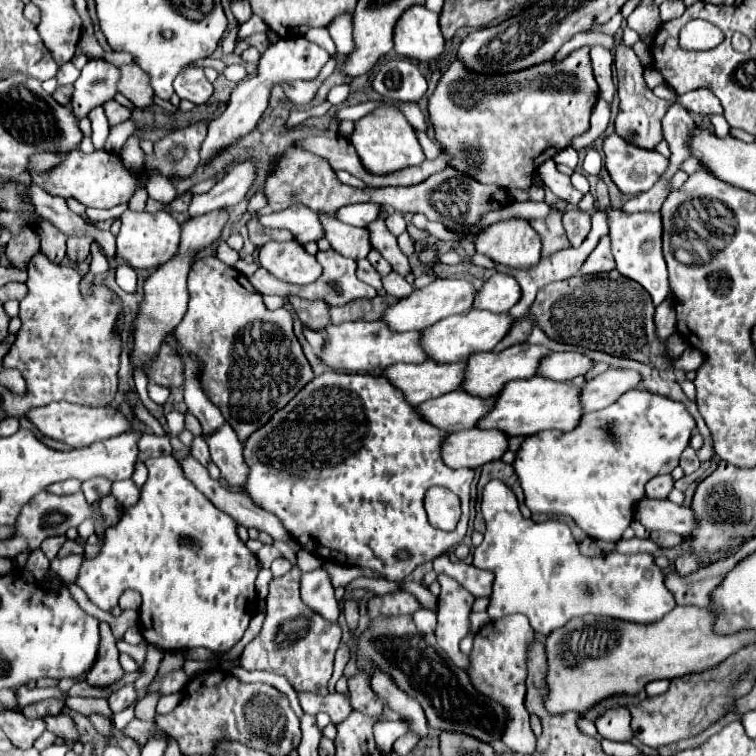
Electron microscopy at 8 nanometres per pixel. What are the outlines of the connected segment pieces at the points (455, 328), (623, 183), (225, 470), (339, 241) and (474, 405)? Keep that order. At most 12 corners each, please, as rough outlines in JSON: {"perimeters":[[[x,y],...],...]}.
{"perimeters":[[[489,310],[445,318],[423,330],[435,362],[491,352],[515,322]],[[617,134],[603,142],[605,168],[623,194],[649,190],[667,158]],[[229,424],[205,436],[221,478],[241,488],[249,468]],[[319,214],[335,252],[353,260],[369,254],[365,228]],[[465,390],[423,402],[417,410],[439,430],[475,428],[493,396]]]}

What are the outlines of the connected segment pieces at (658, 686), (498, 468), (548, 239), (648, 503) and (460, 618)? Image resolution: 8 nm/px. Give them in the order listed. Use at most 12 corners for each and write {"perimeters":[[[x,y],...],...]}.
{"perimeters":[[[653,680],[645,686],[647,696],[667,692],[669,680]],[[501,460],[485,464],[477,490],[489,480],[505,482],[521,494],[519,478],[511,464]],[[553,208],[545,220],[531,220],[541,234],[543,254],[571,246],[561,210]],[[643,498],[635,520],[647,530],[689,536],[693,510],[669,500]],[[439,574],[437,644],[455,666],[469,658],[459,642],[469,632],[473,596]]]}

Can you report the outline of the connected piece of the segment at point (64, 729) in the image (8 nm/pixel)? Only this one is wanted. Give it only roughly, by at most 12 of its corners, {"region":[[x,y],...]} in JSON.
{"region":[[67,714],[45,718],[47,730],[59,738],[77,740],[75,724]]}

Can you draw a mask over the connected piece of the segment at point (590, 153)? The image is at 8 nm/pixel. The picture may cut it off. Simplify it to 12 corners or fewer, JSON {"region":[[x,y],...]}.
{"region":[[587,150],[583,170],[591,176],[601,172],[601,156]]}

